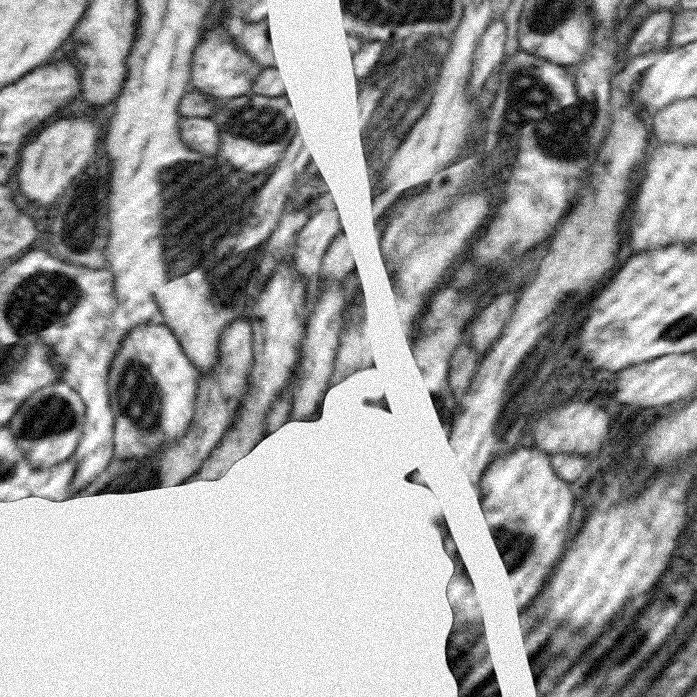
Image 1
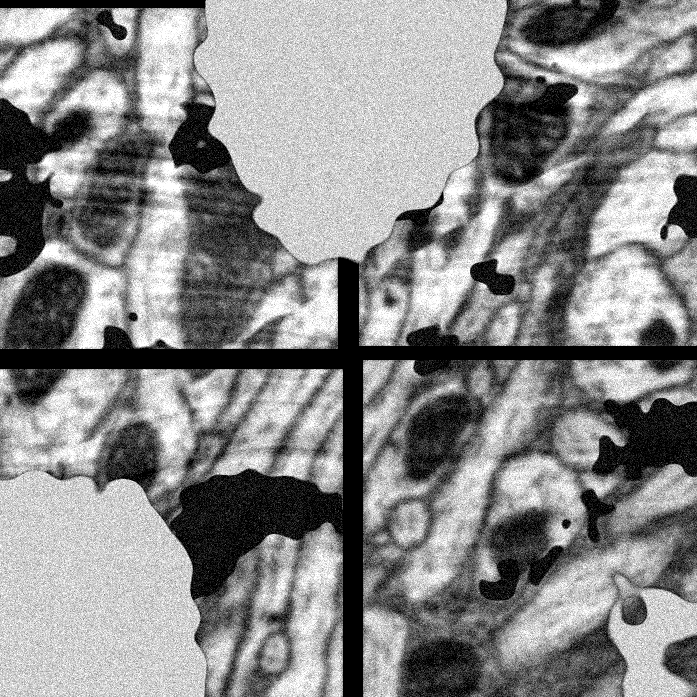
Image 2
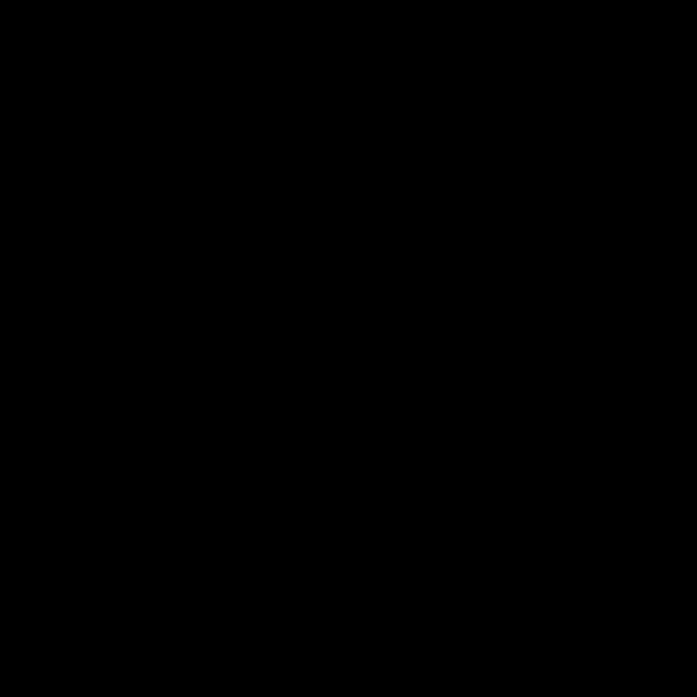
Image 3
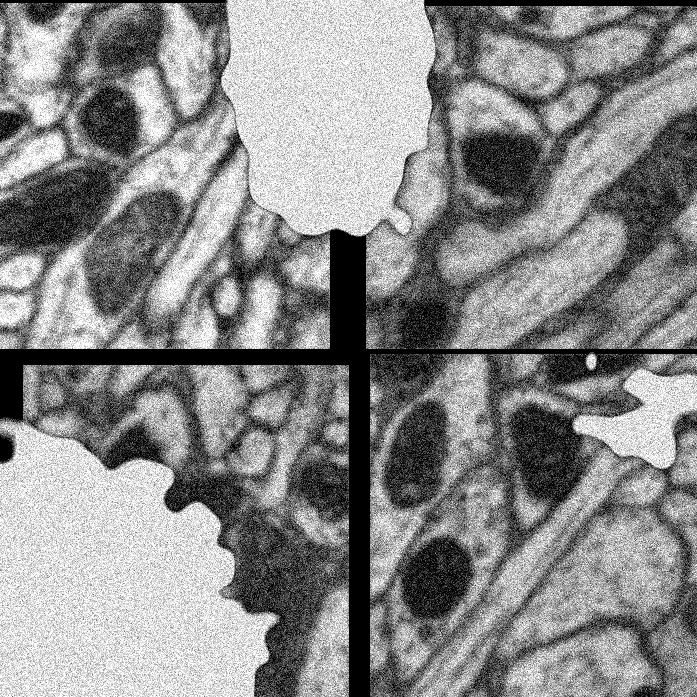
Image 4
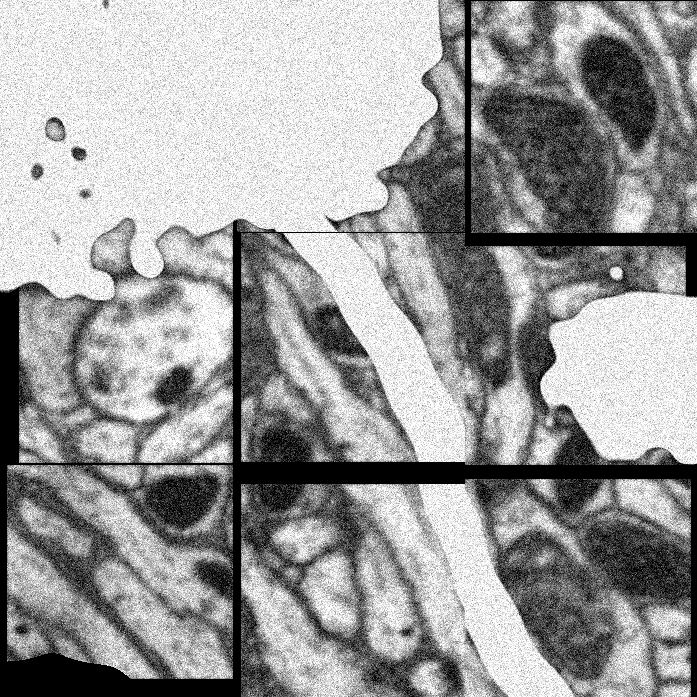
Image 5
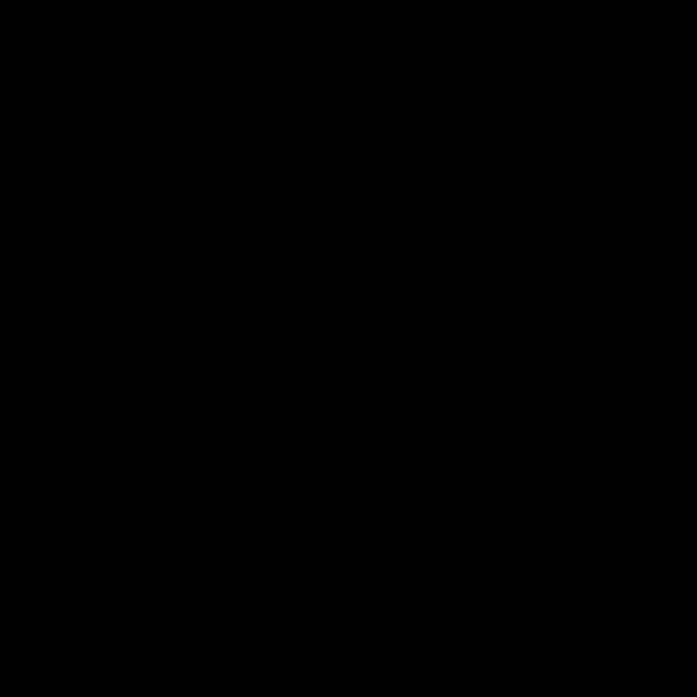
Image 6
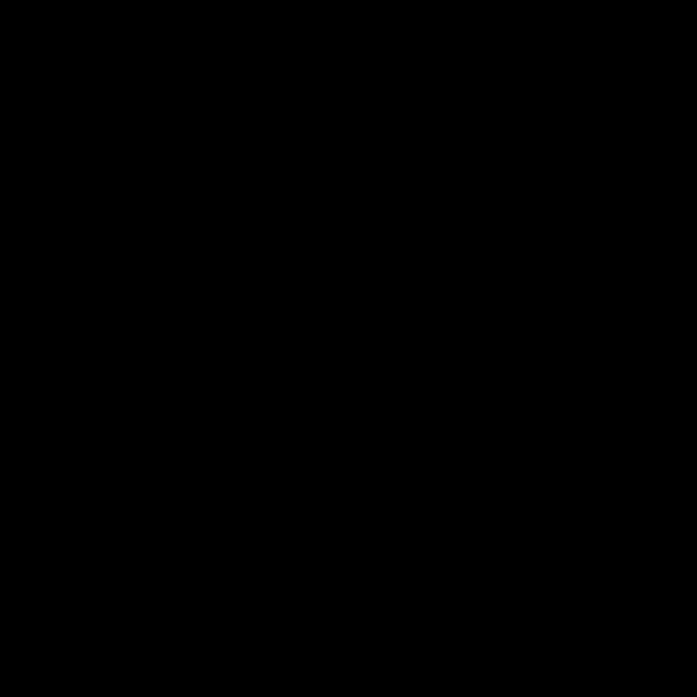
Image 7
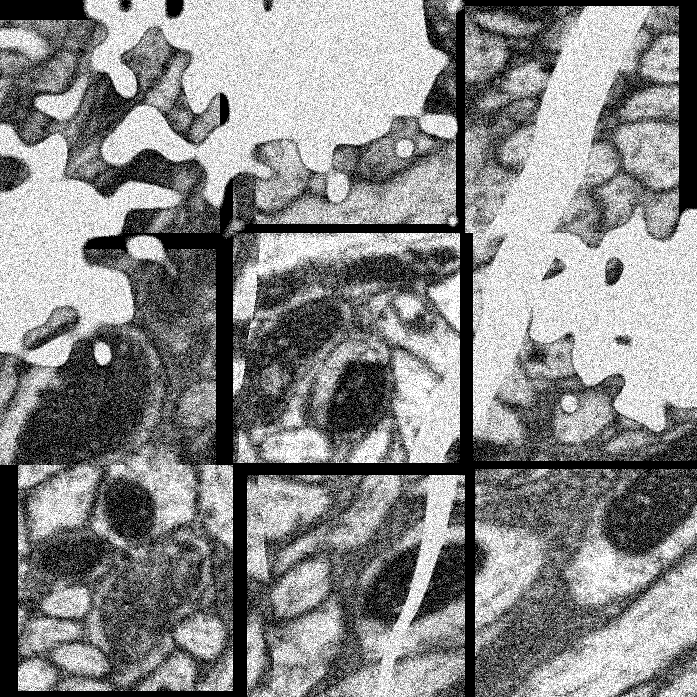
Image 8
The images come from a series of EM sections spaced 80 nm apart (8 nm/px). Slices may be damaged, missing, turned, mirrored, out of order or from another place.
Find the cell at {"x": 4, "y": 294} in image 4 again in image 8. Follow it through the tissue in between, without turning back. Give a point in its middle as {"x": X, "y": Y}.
{"x": 72, "y": 658}

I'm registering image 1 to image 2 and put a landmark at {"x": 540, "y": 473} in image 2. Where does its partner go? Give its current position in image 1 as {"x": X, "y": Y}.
{"x": 516, "y": 463}

